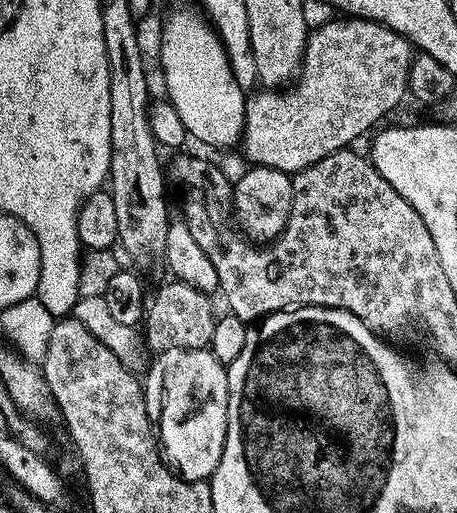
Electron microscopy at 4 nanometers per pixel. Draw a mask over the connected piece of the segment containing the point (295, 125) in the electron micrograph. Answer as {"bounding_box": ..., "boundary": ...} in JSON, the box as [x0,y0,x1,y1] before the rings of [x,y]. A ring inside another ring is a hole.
{"bounding_box":[240,18,410,176],"boundary":[[[367,18],[339,19],[309,31],[302,71],[291,90],[262,88],[259,94],[247,97],[240,143],[247,163],[276,168],[293,176],[329,154],[347,149],[365,130],[373,131],[379,125],[377,122],[389,110],[396,109],[402,97],[407,97],[410,41]]]}

